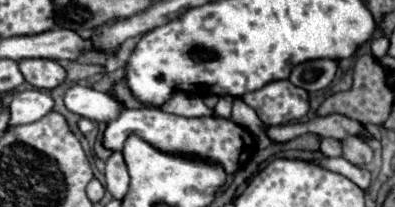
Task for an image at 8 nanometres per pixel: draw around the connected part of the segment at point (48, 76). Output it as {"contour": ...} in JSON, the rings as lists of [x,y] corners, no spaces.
{"contour":[[[37,58],[37,60],[21,60],[19,68],[21,68],[25,80],[29,84],[33,84],[35,88],[39,88],[39,90],[53,90],[67,76],[65,68],[55,60],[41,60],[41,58]]]}

